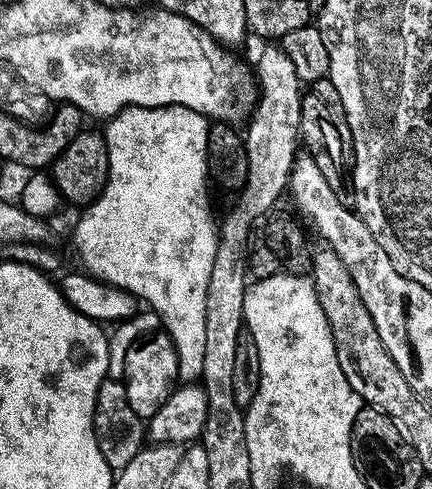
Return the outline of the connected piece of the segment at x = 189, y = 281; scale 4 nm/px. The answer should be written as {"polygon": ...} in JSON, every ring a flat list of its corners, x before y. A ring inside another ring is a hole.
{"polygon":[[126,107,113,117,108,118,103,136,109,152,109,178,105,189,97,196,91,205,84,206,81,218,73,229,73,249,81,260,80,268,90,277,96,277,98,281,104,281,106,285,114,285,132,293,138,302,144,303,161,317,164,332,168,333,177,352,177,375,182,382,196,382,203,375,203,362,207,348,207,283,211,280,211,267,215,263,215,251,217,250,218,226,213,225,213,213,209,210,209,193,205,190,205,181,209,177,209,164,207,163,207,131,210,122,204,113,196,113,190,109,180,107,166,107,164,109,138,109]]}

